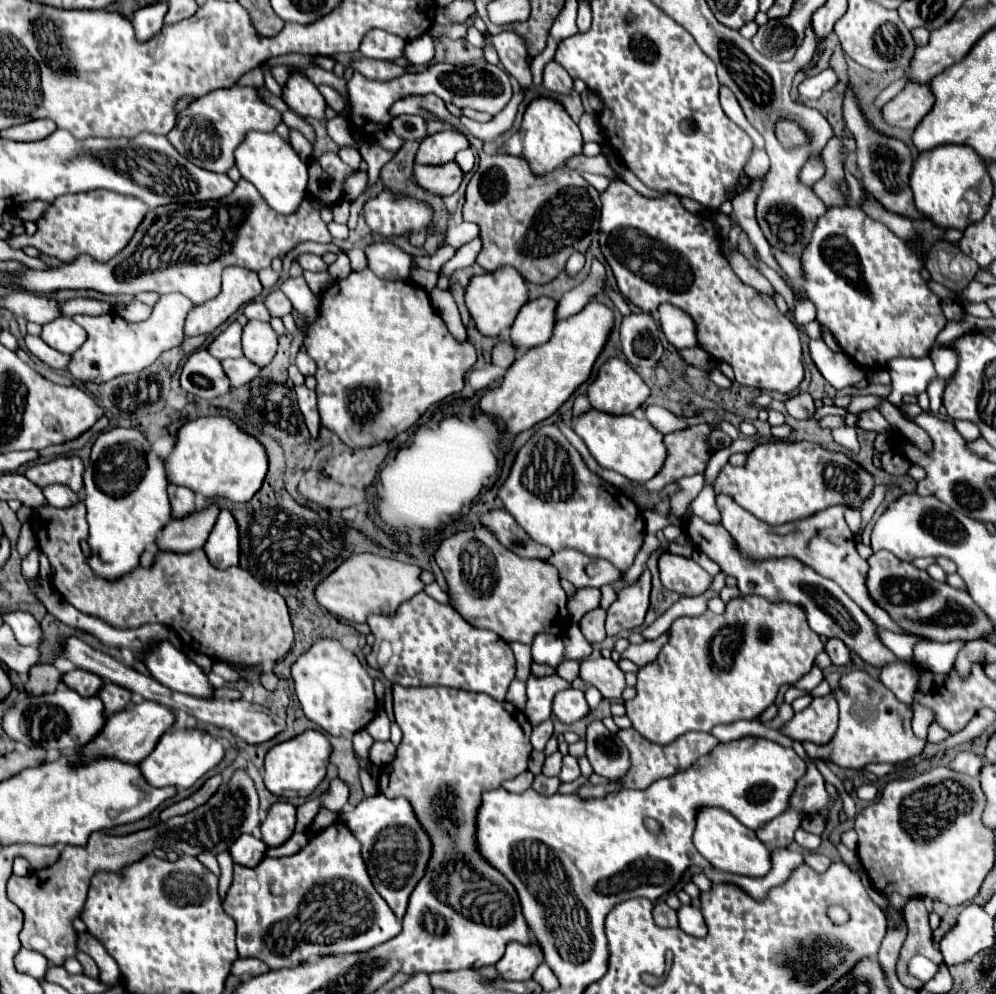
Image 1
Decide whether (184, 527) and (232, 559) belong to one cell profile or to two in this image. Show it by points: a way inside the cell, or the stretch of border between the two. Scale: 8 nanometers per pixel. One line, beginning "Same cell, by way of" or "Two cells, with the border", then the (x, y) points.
Two cells, with the border (203, 548), (205, 542), (207, 542), (207, 538), (212, 534), (213, 528), (217, 523), (217, 518), (220, 514), (220, 509)

